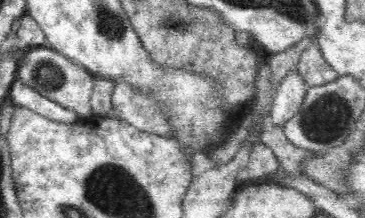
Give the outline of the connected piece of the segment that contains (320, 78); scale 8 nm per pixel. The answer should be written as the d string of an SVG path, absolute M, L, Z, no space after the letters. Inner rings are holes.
M313 38L310 46L301 53L295 70L304 77L309 88L325 85L339 77L338 73L325 61L320 50L320 43L316 38Z

